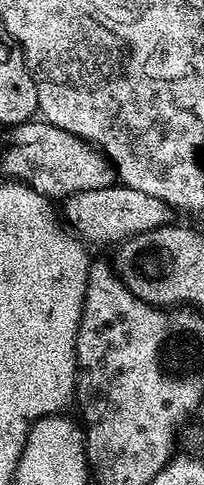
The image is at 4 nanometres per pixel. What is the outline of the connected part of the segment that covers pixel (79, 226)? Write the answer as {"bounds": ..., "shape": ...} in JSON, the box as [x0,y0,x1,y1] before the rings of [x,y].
{"bounds":[63,182,174,246],"shape":[[[119,182],[102,190],[84,190],[67,197],[63,204],[64,220],[69,224],[65,225],[81,241],[87,242],[89,245],[113,244],[113,246],[119,246],[125,240],[134,238],[138,234],[169,227],[173,223],[172,216],[174,217],[174,210],[166,202],[162,202],[162,198],[142,194],[142,190],[127,188]]]}

